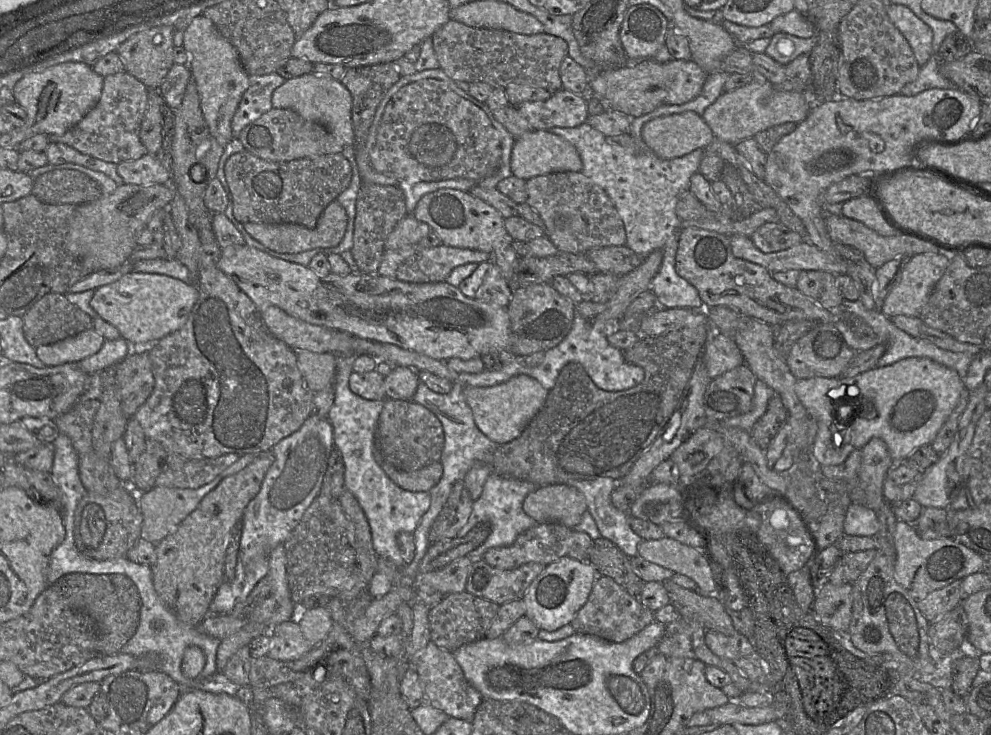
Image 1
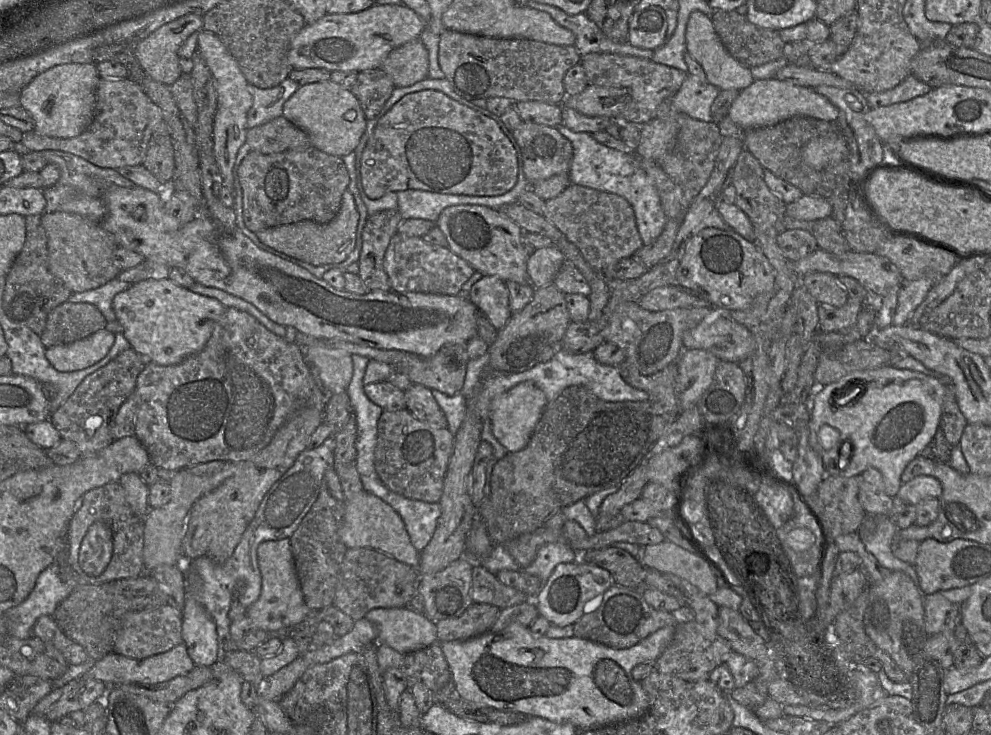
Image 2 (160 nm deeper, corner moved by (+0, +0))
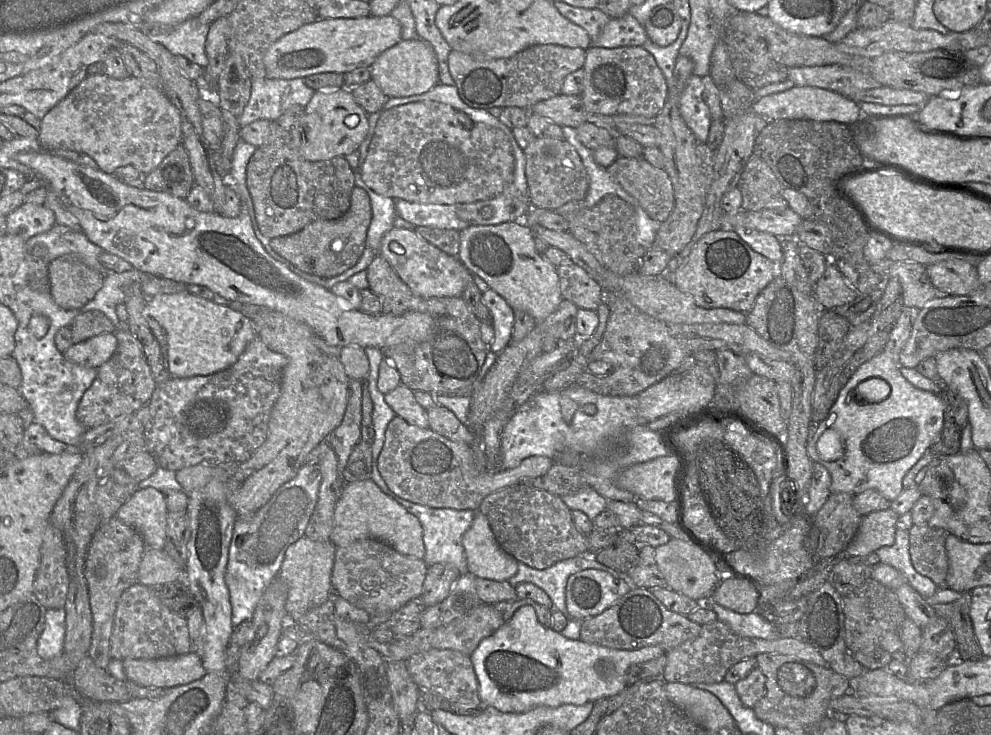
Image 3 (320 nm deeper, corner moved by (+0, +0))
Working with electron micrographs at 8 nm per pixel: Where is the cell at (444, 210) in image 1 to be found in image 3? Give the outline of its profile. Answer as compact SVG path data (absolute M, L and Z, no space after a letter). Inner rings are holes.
M508 221L497 225L470 225L460 231L459 260L473 275L481 277L499 293L513 310L530 314L541 323L557 310L564 299L557 268L535 247L532 228L525 223Z

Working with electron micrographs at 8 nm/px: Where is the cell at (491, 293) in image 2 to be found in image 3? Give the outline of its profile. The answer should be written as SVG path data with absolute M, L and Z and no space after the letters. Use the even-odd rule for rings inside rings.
M491 288L483 292L482 299L490 311L495 332L490 349L498 354L512 342L514 310L504 297Z

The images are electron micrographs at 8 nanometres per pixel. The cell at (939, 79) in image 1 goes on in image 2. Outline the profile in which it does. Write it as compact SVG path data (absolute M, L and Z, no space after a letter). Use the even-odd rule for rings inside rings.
M910 74L899 85L890 90L866 94L866 100L871 109L906 102L915 97L923 96L931 90L933 90L932 87Z

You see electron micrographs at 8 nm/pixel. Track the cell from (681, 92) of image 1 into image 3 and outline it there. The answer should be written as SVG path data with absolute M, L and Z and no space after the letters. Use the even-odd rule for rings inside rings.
M590 46L583 65L581 94L588 114L636 115L655 118L668 96L666 78L653 55L642 46L602 48Z

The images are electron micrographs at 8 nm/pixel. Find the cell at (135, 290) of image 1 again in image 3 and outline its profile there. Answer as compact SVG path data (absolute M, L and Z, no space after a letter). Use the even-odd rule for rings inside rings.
M189 292L155 295L147 299L146 309L166 332L168 369L173 377L222 371L233 365L247 344L257 337L253 322L240 311Z

